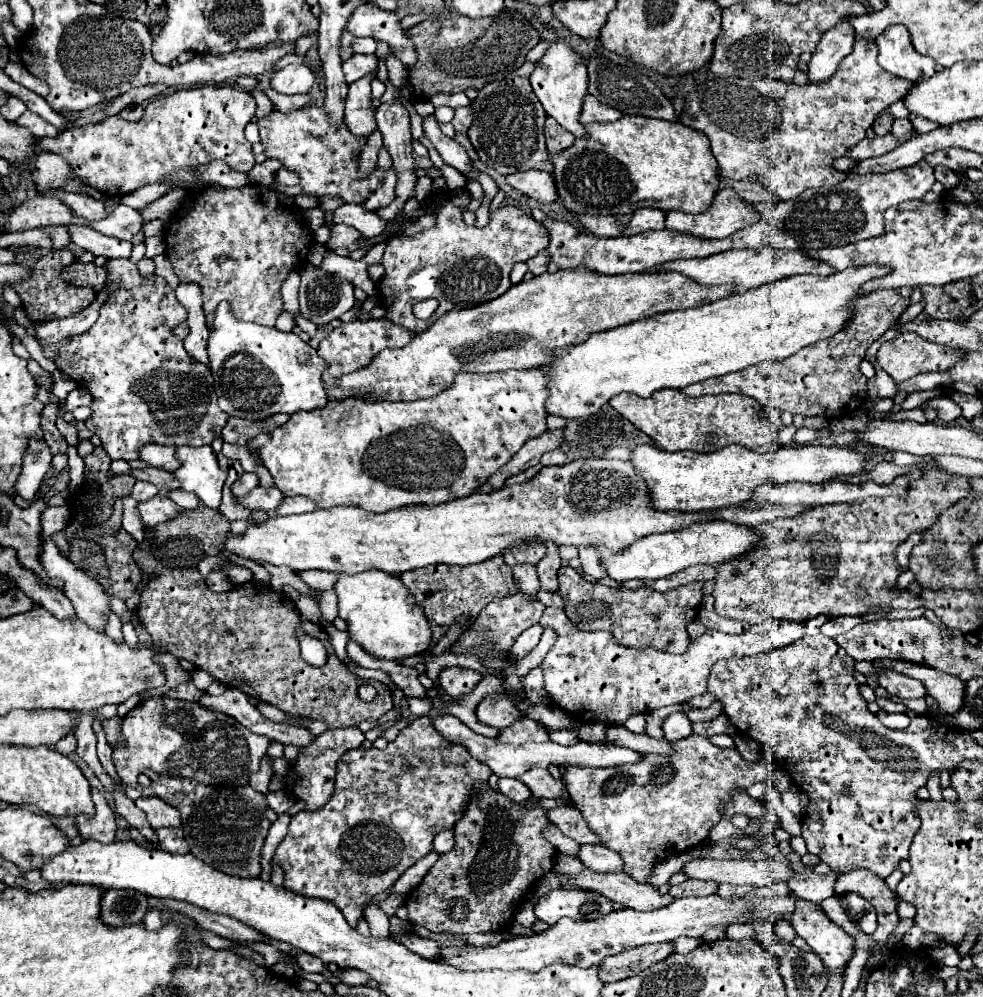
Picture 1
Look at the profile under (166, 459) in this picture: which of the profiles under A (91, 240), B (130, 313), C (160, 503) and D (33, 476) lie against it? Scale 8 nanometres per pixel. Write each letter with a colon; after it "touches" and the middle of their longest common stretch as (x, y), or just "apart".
A: apart
B: touches (155, 443)
C: apart
D: apart

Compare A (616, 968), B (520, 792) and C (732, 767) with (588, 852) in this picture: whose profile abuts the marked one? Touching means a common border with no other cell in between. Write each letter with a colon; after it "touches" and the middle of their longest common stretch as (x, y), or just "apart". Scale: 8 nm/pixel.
A: apart
B: apart
C: touches (615, 851)

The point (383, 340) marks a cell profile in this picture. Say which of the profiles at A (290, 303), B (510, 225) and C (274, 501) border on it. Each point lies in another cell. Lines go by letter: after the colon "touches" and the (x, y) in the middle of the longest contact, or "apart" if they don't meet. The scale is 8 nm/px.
A: apart
B: touches (401, 324)
C: apart

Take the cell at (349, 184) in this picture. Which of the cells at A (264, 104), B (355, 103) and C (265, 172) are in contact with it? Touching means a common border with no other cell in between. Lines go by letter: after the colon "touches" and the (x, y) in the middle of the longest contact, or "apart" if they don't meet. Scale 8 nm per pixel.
A: touches (265, 116)
B: touches (353, 134)
C: touches (276, 159)

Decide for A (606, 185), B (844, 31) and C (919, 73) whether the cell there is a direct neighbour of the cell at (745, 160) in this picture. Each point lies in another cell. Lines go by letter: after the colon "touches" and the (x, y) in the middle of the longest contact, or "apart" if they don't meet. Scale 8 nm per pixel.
A: touches (709, 143)
B: touches (837, 66)
C: touches (888, 71)

